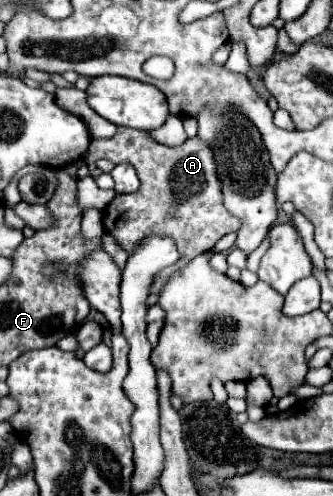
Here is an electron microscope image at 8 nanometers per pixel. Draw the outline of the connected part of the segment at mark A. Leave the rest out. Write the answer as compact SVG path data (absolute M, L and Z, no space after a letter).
M120 128L114 138L94 138L88 148L88 162L108 160L112 164L130 162L140 178L140 188L132 194L116 194L104 210L104 228L114 234L118 244L130 254L134 246L148 234L170 236L180 252L180 260L162 270L154 279L152 292L158 294L168 278L198 254L210 252L214 244L228 232L238 232L238 218L222 206L222 184L218 182L216 162L210 146L198 136L172 148L150 138L146 130Z

